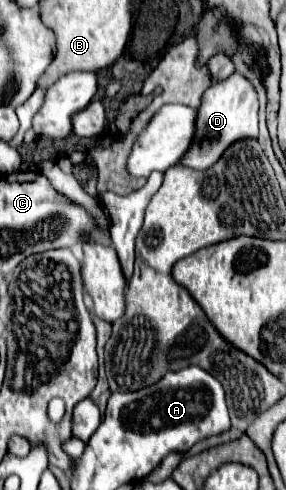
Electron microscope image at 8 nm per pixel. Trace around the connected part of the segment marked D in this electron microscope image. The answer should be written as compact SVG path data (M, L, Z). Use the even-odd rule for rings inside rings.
M232 73L226 81L218 81L204 91L202 103L196 111L194 141L178 163L190 169L208 169L232 143L248 137L258 137L258 97L254 87L242 75Z

